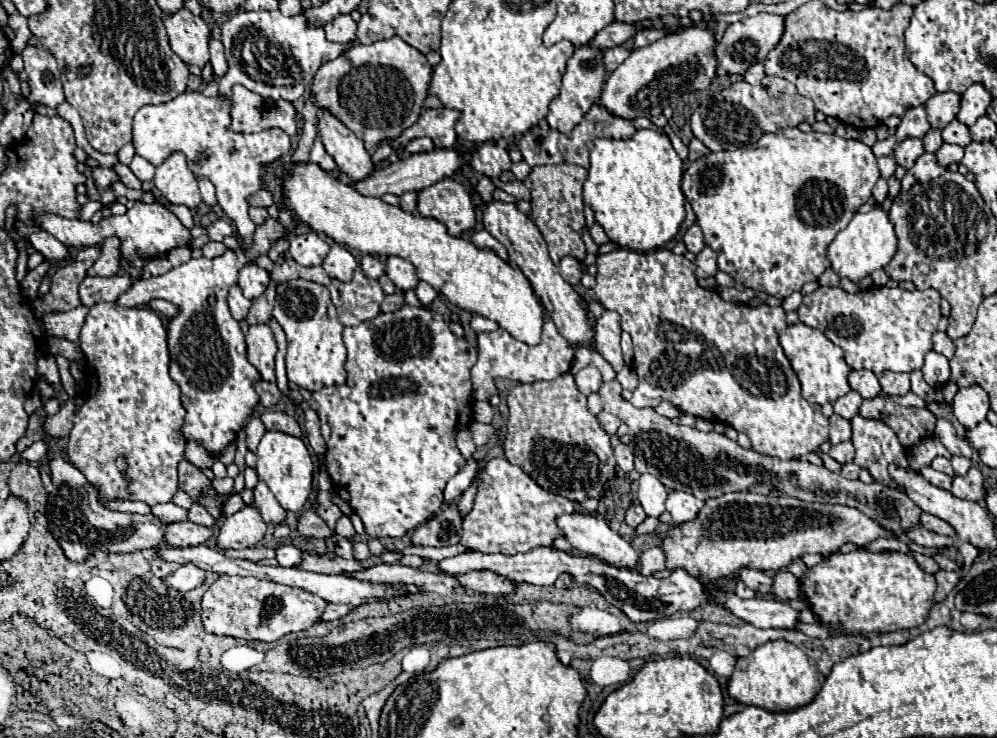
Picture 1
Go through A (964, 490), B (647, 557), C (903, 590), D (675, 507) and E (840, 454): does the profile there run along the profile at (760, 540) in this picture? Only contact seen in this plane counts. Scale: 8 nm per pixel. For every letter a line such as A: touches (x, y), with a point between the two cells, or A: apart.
A: apart
B: touches (665, 555)
C: touches (831, 553)
D: touches (693, 519)
E: apart

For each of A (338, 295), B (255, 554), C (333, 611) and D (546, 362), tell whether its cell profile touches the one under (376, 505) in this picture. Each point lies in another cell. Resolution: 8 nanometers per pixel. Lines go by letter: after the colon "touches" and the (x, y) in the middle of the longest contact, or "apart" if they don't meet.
A: touches (363, 321)
B: apart
C: apart
D: touches (470, 373)

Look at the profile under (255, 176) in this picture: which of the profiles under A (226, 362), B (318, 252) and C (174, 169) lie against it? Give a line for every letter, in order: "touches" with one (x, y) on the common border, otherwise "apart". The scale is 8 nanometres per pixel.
A: touches (251, 237)
B: apart
C: touches (186, 162)

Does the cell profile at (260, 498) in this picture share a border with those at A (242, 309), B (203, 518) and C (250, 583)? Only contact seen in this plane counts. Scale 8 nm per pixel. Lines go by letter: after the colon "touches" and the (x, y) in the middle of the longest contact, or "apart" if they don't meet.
A: apart
B: apart
C: apart

